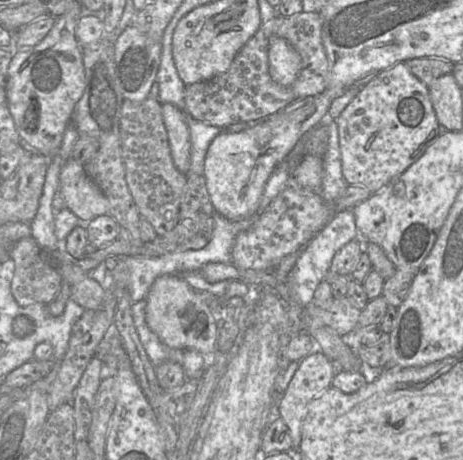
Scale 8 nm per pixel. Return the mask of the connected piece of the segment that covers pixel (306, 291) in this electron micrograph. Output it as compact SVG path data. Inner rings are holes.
M344 210L337 213L331 221L302 249L295 265L286 277L288 296L293 303L306 306L313 300L314 292L321 281L326 279L331 262L335 254L347 243L360 238L358 229L355 225L355 217L352 210Z

